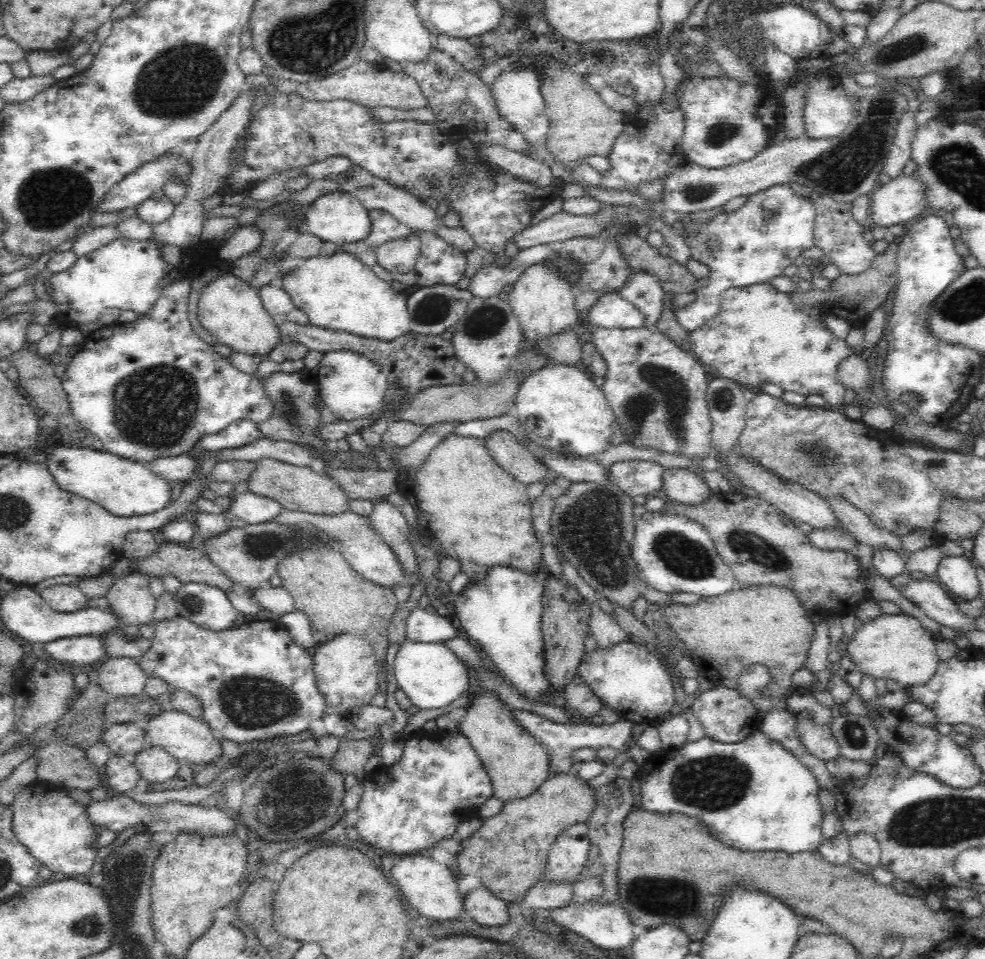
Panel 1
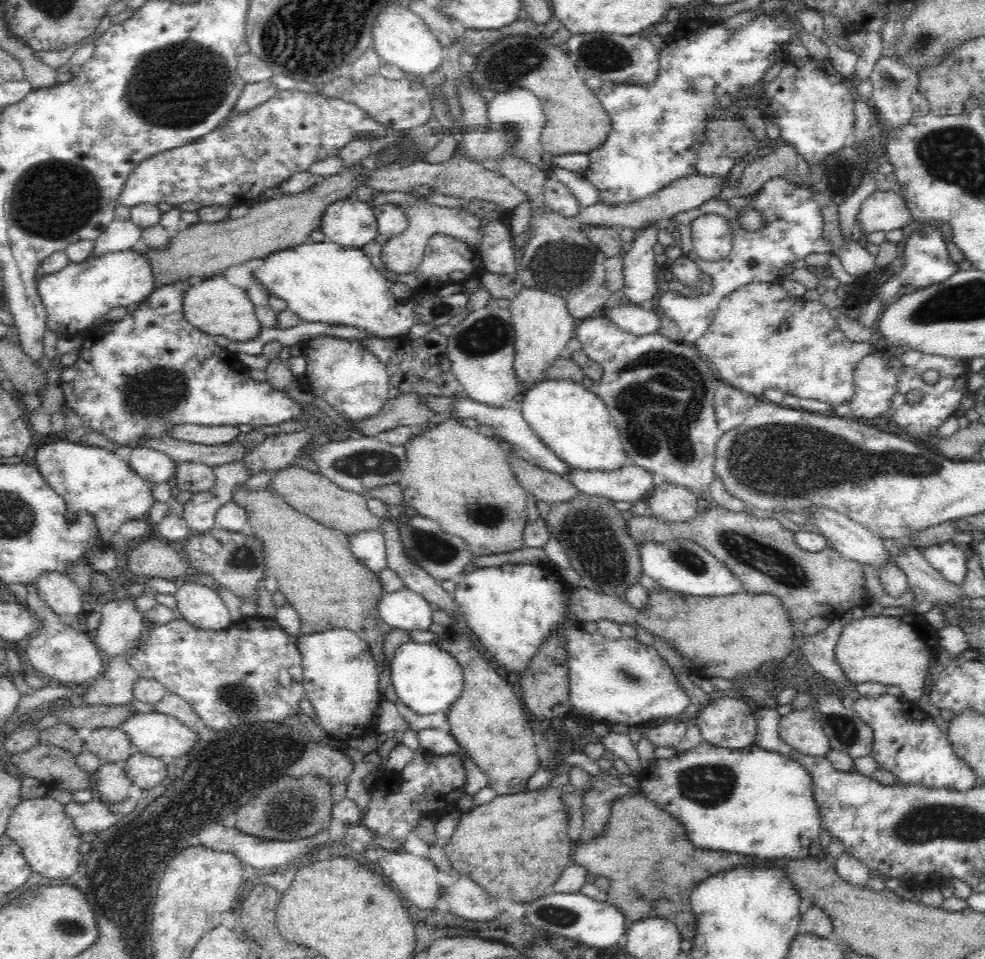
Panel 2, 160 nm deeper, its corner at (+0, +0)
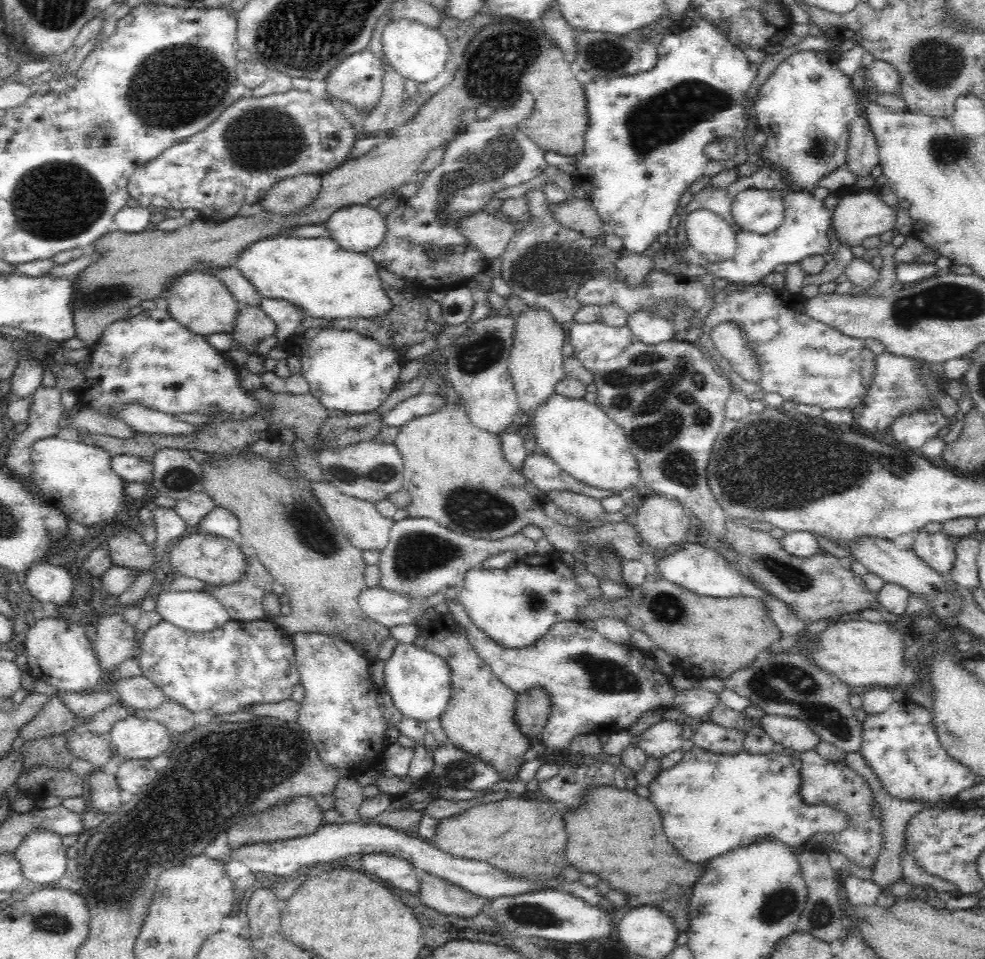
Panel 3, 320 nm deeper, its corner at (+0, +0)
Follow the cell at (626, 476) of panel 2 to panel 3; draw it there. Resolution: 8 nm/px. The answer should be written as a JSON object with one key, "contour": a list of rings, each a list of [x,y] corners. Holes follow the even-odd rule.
{"contour":[[[540,451],[527,454],[519,470],[526,480],[542,492],[542,500],[545,500],[548,494],[552,494],[552,491],[561,490],[584,494],[598,501],[611,496],[610,491],[588,486],[576,480],[560,469],[548,455]]]}

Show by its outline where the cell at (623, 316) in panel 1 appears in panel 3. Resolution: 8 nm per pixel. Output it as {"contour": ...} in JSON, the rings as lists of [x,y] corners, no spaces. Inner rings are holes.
{"contour":[[[648,311],[629,314],[627,325],[634,336],[647,345],[671,341],[675,335],[672,323],[665,315]]]}

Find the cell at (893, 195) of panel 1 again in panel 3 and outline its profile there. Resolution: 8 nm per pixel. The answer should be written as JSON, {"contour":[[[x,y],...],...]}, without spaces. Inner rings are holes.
{"contour":[[[868,188],[859,191],[847,189],[838,196],[838,204],[831,211],[831,226],[835,233],[838,243],[846,245],[860,246],[865,238],[880,236],[887,230],[894,229],[896,226],[896,212],[880,200],[878,194],[874,194]]]}

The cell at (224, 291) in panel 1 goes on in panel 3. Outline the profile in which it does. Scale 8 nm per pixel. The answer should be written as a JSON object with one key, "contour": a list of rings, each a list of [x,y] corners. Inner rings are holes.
{"contour":[[[198,270],[184,272],[176,278],[170,278],[161,299],[170,317],[194,334],[203,336],[232,330],[236,314],[241,307],[221,280]]]}

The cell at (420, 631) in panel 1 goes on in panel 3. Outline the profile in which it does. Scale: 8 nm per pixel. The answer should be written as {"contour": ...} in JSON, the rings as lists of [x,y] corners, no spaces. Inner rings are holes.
{"contour":[[[378,586],[364,588],[356,596],[362,612],[385,627],[395,628],[398,624],[415,623],[416,616],[440,602],[446,602],[445,590],[438,591],[424,600],[418,601],[406,595],[398,595]]]}

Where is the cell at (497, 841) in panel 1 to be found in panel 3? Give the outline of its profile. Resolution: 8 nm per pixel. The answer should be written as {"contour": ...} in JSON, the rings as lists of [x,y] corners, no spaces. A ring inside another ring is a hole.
{"contour":[[[509,796],[504,800],[468,808],[461,814],[454,814],[437,820],[436,828],[429,842],[437,850],[446,852],[455,858],[482,860],[492,866],[522,878],[548,878],[560,875],[570,866],[564,856],[567,846],[567,834],[561,810],[554,808],[554,802],[548,800],[536,802],[518,796]]]}

